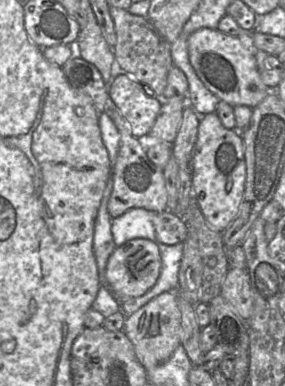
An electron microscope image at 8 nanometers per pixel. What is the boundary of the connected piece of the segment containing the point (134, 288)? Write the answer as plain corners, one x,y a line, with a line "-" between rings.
135,238
115,247
107,261
105,279
112,293
120,299
136,298
144,295
155,285
160,269
161,256
158,245
145,238

